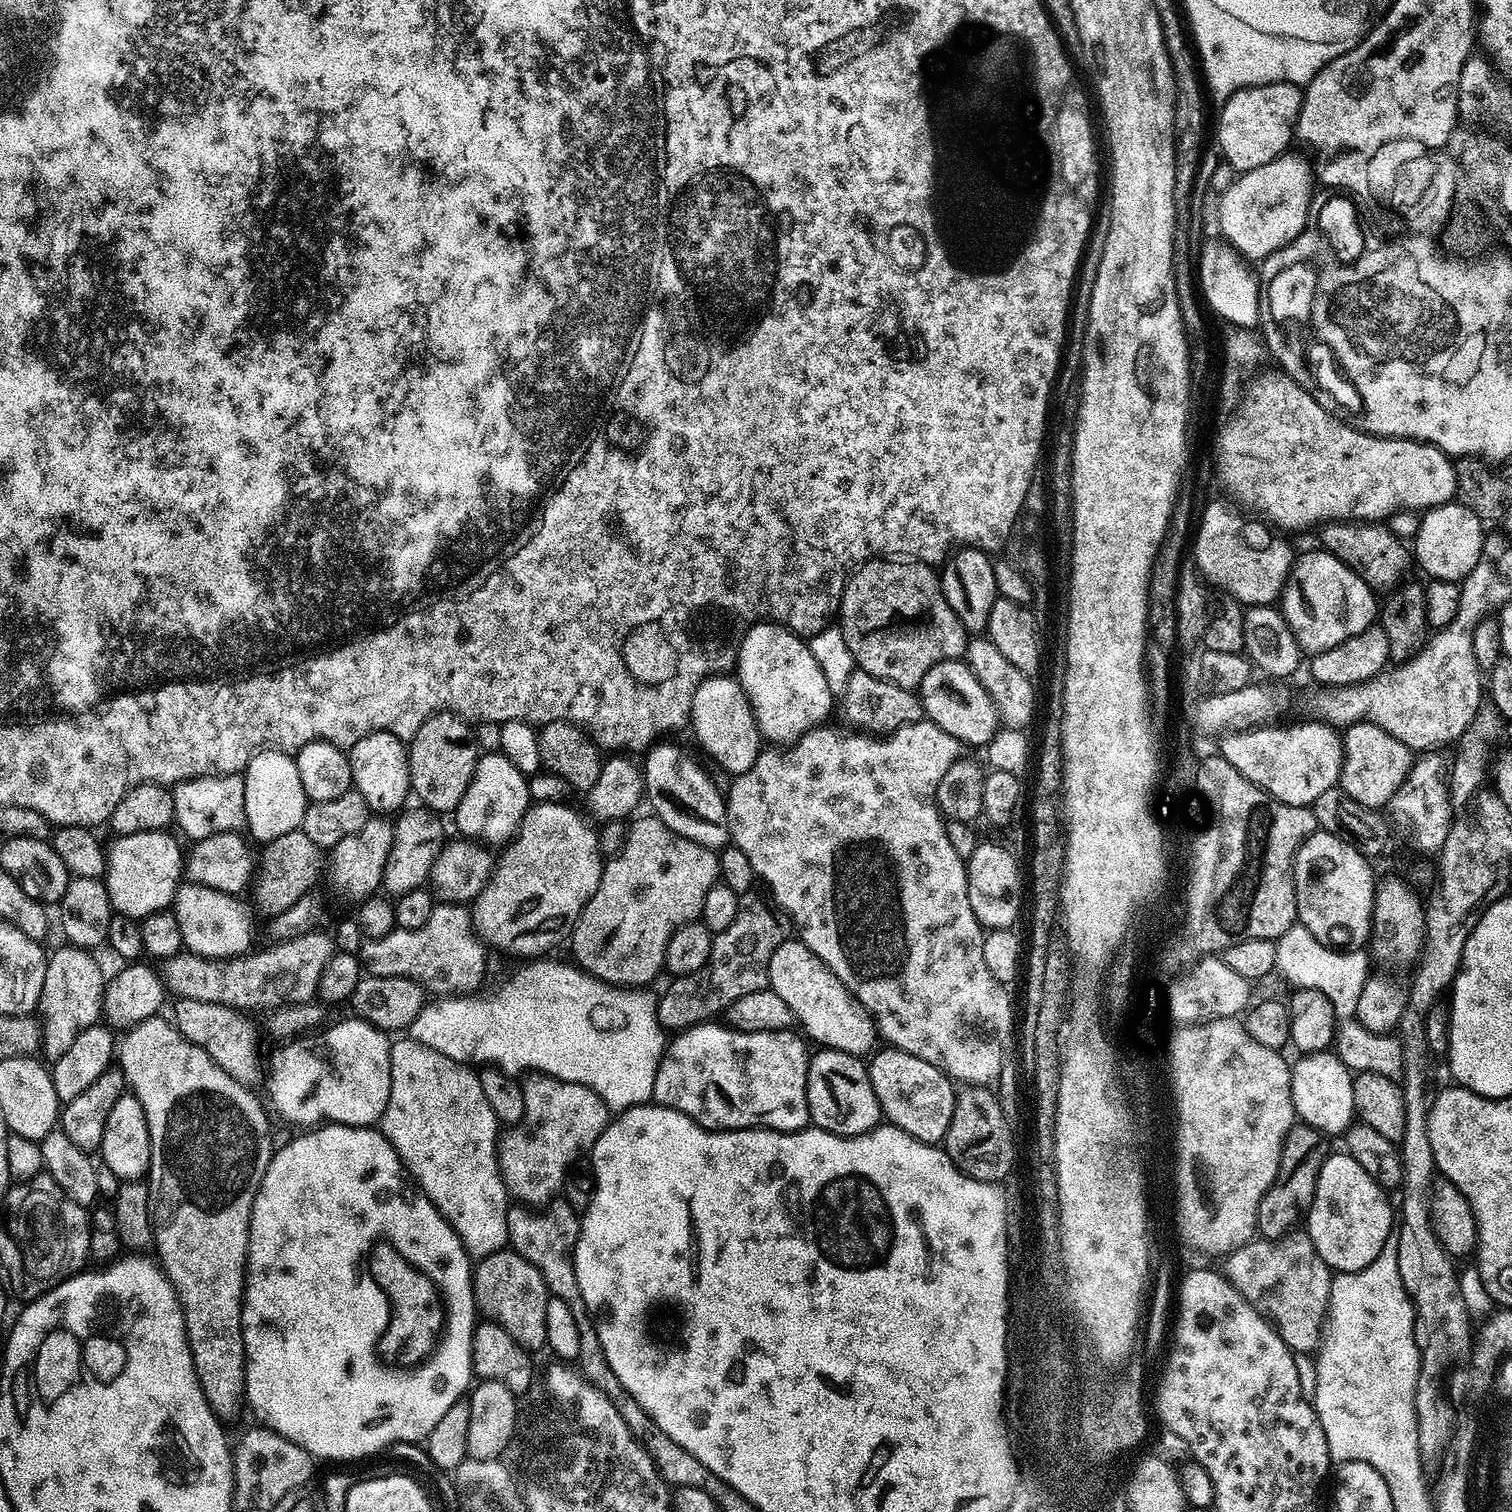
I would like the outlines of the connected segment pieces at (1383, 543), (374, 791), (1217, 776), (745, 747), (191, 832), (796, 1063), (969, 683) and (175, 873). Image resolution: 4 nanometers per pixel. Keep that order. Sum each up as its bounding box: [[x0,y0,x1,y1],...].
[[1319,522,1414,594],[347,732,412,813],[1208,754,1317,941],[690,674,762,777],[171,775,246,842],[652,1022,810,1132],[918,659,998,746],[103,831,182,918]]

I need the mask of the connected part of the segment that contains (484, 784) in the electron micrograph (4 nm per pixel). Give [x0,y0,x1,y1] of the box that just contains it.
[454,751,530,846]

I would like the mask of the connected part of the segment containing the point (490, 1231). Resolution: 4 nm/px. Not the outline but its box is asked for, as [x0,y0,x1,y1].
[378,1038,510,1261]

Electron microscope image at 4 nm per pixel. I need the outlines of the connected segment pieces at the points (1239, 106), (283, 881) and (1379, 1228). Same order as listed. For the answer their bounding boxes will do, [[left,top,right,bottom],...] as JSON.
[[1216,84,1304,173],[250,830,322,918],[1306,1154,1394,1273]]

